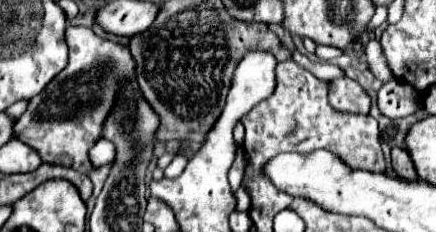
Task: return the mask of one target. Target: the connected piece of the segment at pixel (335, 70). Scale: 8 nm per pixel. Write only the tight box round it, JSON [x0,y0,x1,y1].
[292,50,345,79]

